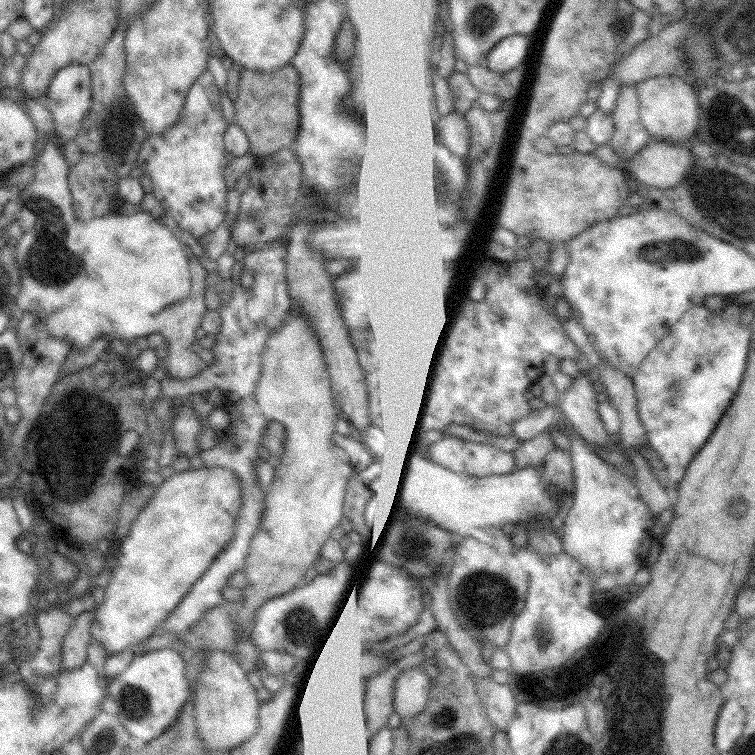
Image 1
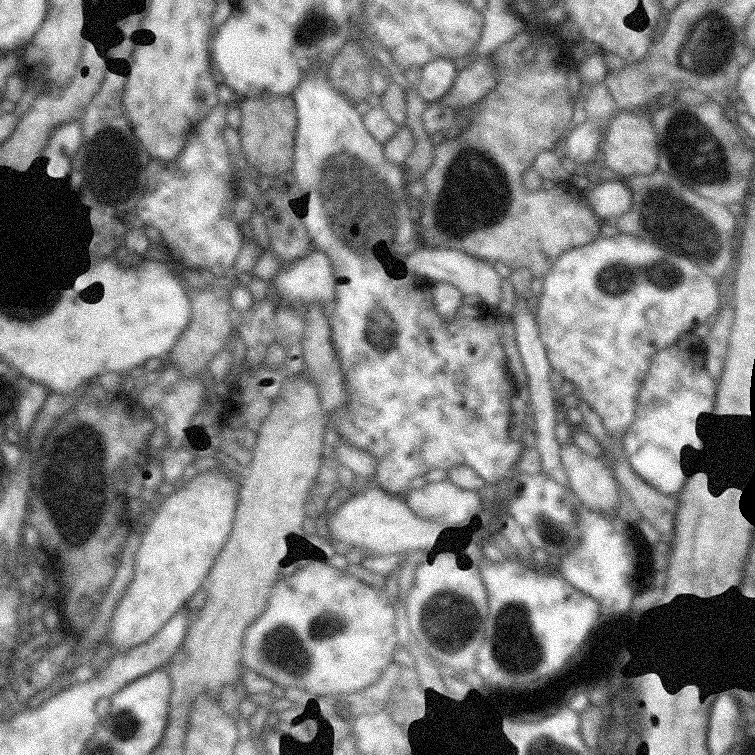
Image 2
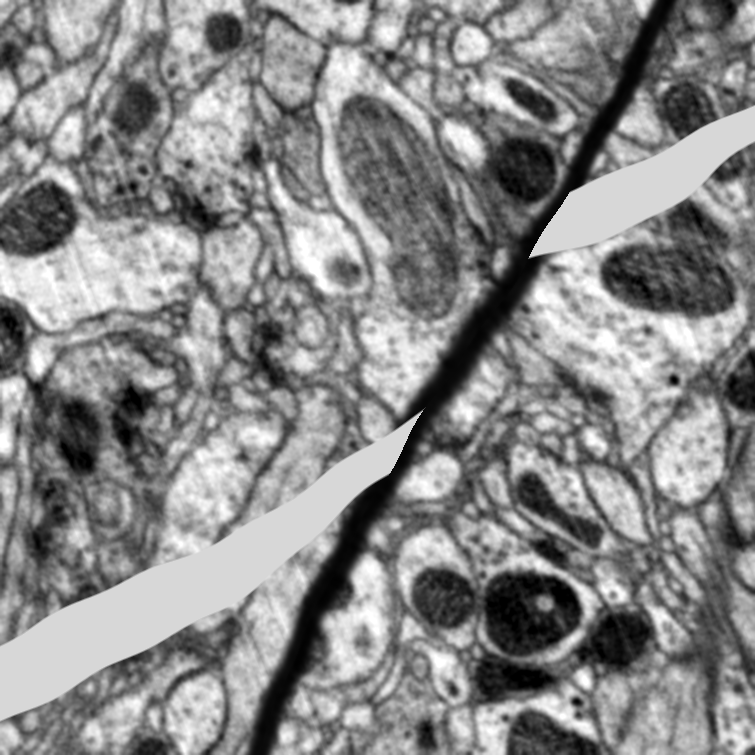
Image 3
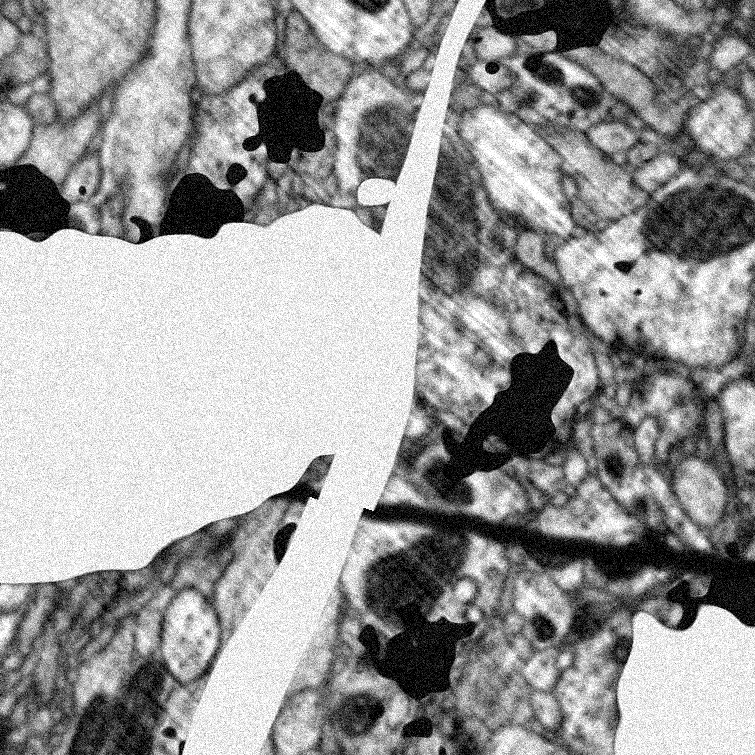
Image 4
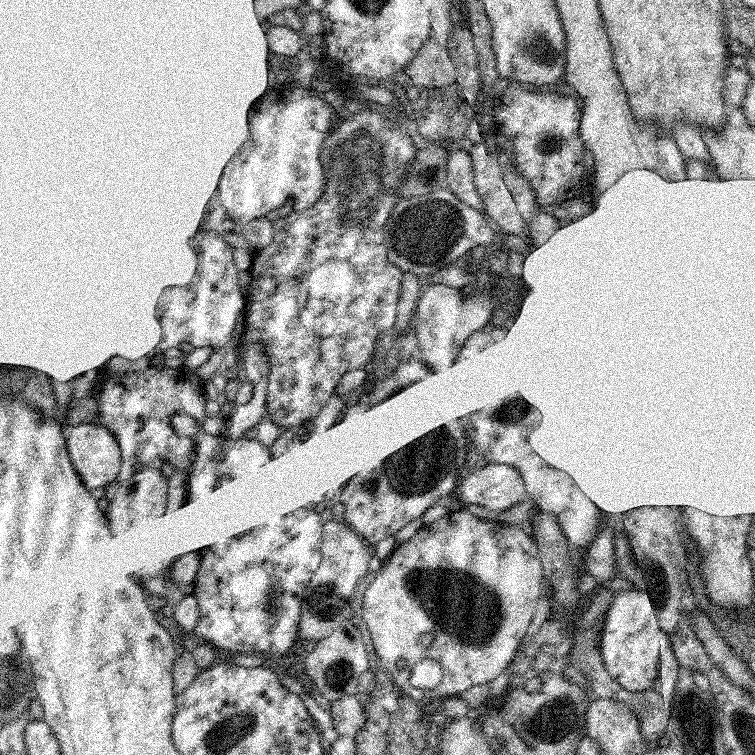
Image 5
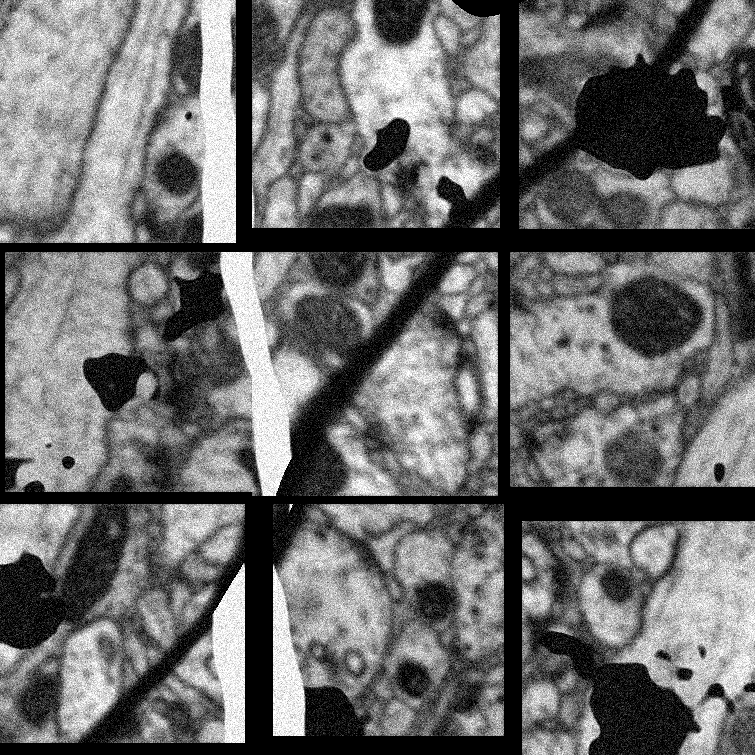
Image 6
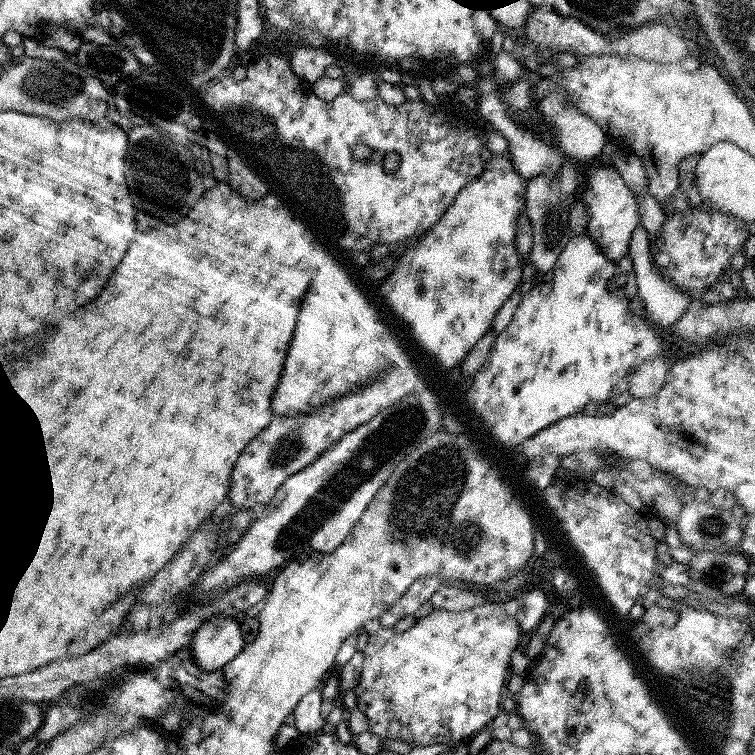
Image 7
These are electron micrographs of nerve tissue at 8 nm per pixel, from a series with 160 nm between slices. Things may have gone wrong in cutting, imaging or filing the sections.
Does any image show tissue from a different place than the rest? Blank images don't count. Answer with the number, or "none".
7

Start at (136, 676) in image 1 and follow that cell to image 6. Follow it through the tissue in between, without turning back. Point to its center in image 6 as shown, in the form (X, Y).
(93, 660)

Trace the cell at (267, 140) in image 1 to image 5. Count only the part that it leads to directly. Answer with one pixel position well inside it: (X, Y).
(437, 65)

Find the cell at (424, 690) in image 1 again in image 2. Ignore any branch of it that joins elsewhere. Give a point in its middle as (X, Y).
(377, 735)

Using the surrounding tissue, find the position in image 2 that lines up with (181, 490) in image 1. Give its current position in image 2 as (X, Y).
(168, 514)

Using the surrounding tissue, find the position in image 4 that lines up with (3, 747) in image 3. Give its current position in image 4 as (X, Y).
(7, 693)

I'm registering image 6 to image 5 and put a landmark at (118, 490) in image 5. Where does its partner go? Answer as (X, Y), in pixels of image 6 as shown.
(627, 576)

